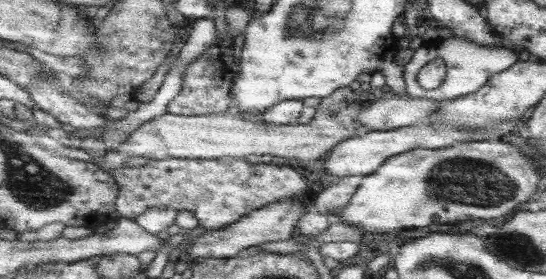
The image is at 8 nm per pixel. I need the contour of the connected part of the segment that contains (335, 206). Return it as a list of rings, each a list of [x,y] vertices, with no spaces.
[[[341,177],[341,179],[337,179],[337,183],[331,183],[329,187],[323,187],[321,191],[317,191],[315,211],[319,215],[325,215],[329,219],[329,223],[337,223],[337,217],[333,217],[333,213],[349,203],[349,199],[357,191],[361,179],[363,177]]]

